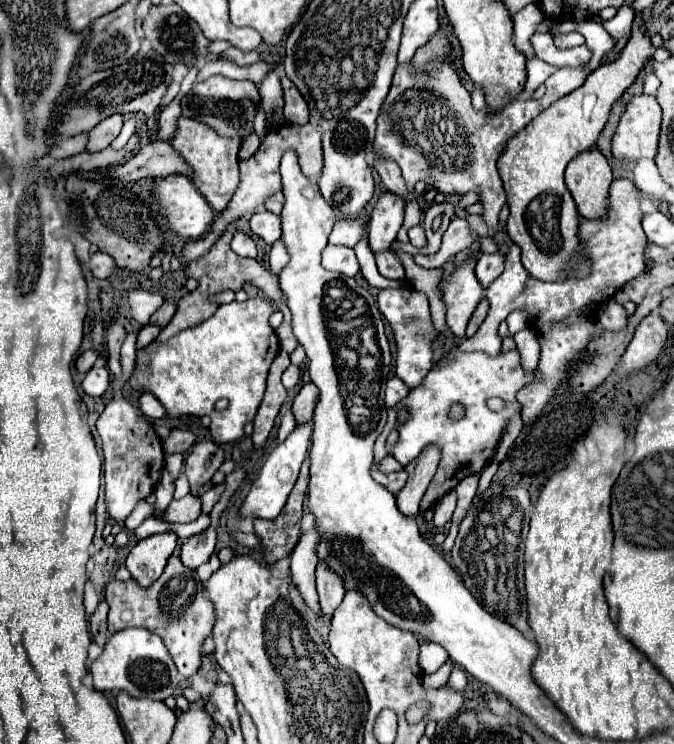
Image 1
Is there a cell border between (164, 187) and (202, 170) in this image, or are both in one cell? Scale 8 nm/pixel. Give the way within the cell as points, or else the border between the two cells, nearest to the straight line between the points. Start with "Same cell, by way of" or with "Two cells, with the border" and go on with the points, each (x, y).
Two cells, with the border (192, 177), (196, 189), (203, 194), (217, 214)

